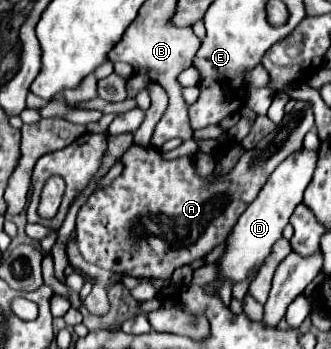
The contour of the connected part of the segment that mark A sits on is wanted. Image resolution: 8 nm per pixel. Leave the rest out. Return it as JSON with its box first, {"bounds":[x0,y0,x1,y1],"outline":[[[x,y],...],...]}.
{"bounds":[67,101,313,315],"outline":[[[297,101],[293,111],[283,117],[283,121],[277,125],[273,133],[267,135],[267,139],[259,141],[251,151],[245,151],[241,159],[237,161],[237,167],[233,167],[227,175],[207,175],[201,177],[195,169],[193,157],[179,157],[173,161],[161,159],[161,151],[155,147],[139,147],[131,145],[121,157],[125,169],[123,173],[105,189],[99,189],[89,195],[89,199],[83,203],[83,207],[77,213],[77,231],[75,239],[67,245],[69,263],[77,267],[83,275],[95,279],[93,291],[85,297],[85,305],[91,313],[103,315],[109,309],[107,303],[107,287],[111,283],[119,283],[123,275],[129,277],[145,277],[145,279],[165,279],[169,281],[173,271],[189,265],[197,259],[203,259],[209,251],[213,251],[225,237],[229,235],[229,229],[237,223],[237,217],[249,207],[249,203],[257,197],[261,187],[267,183],[269,175],[277,169],[281,161],[285,161],[289,155],[303,149],[303,137],[309,129],[313,129],[313,111],[311,105],[305,101]]]}

